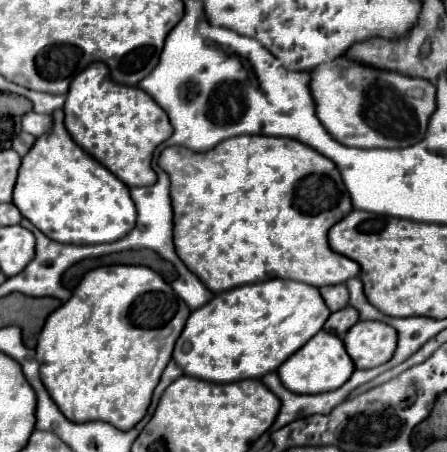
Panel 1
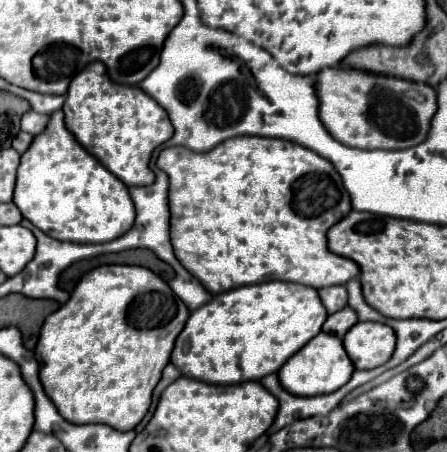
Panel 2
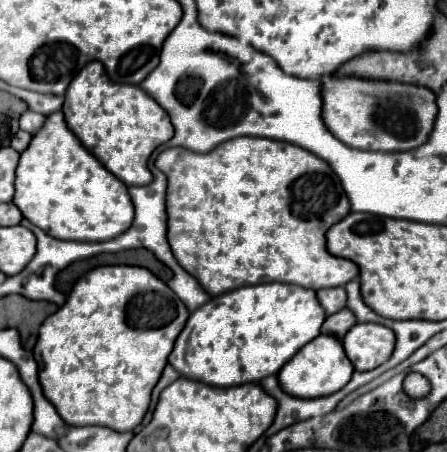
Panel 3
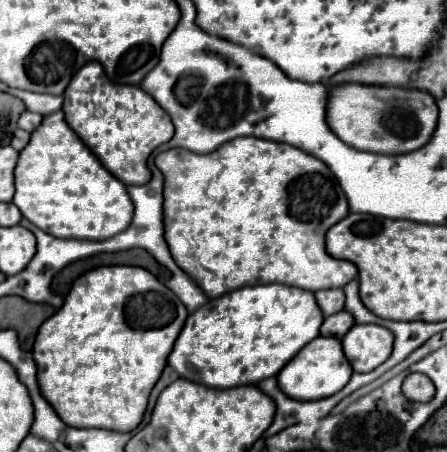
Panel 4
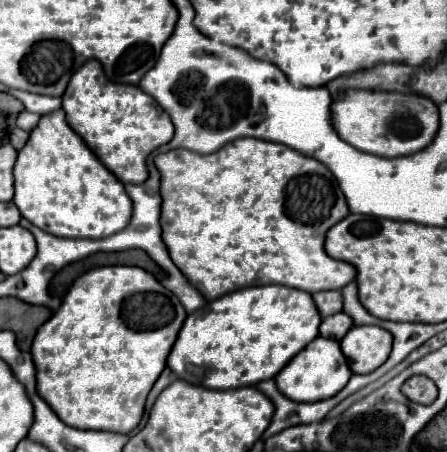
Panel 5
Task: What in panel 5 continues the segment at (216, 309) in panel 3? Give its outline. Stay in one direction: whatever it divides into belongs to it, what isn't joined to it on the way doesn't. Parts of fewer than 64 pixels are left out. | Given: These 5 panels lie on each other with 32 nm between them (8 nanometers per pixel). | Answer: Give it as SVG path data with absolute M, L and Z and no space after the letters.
M270 284L270 286L252 286L252 288L242 288L242 290L236 290L236 292L230 292L228 296L222 296L218 300L212 300L208 302L204 308L188 314L180 334L178 334L178 340L168 356L168 368L176 374L176 378L184 380L184 382L190 382L190 384L198 384L198 386L204 386L204 388L210 388L210 390L230 390L230 388L242 388L242 386L254 386L258 384L260 380L268 380L268 378L274 378L308 342L312 342L316 336L318 336L318 324L322 322L322 318L318 320L318 310L312 302L312 296L308 292L302 292L302 290L296 290L296 288L288 288L288 286L278 286L278 284Z

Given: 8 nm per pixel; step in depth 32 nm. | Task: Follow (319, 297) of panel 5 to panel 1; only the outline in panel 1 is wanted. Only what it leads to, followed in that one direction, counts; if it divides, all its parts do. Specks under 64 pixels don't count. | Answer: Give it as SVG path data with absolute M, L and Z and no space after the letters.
M336 284L336 286L322 286L320 294L324 298L324 304L328 306L330 312L336 312L344 306L348 306L348 290L344 284Z

